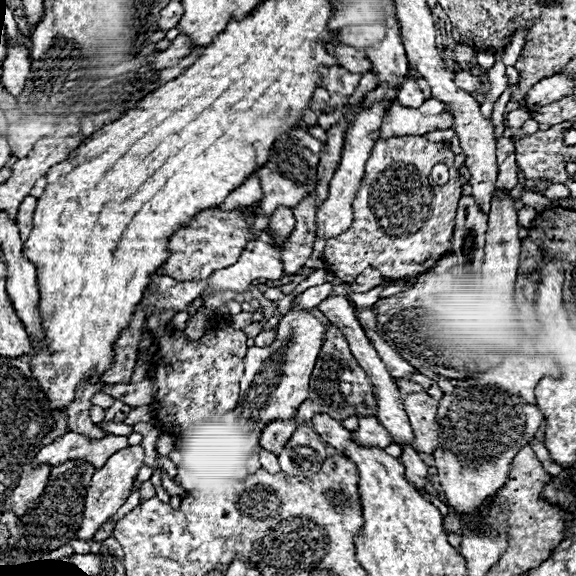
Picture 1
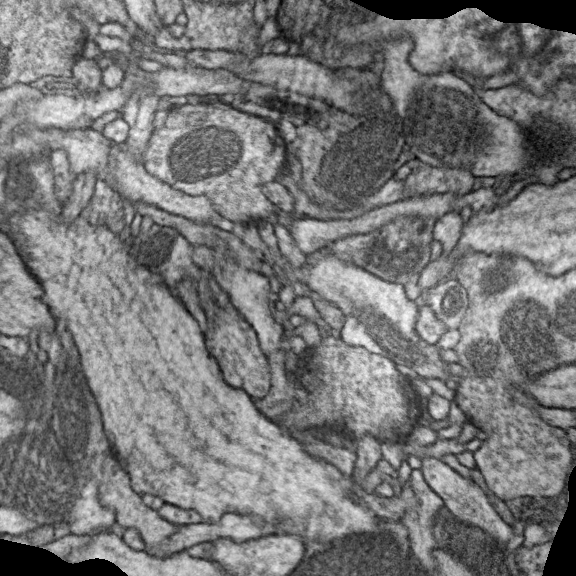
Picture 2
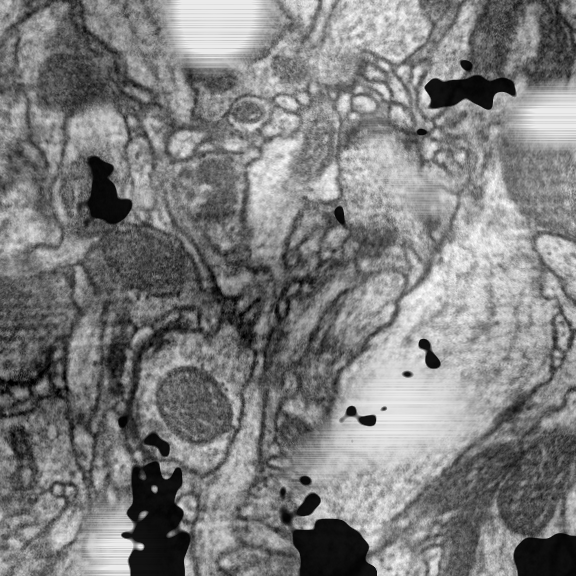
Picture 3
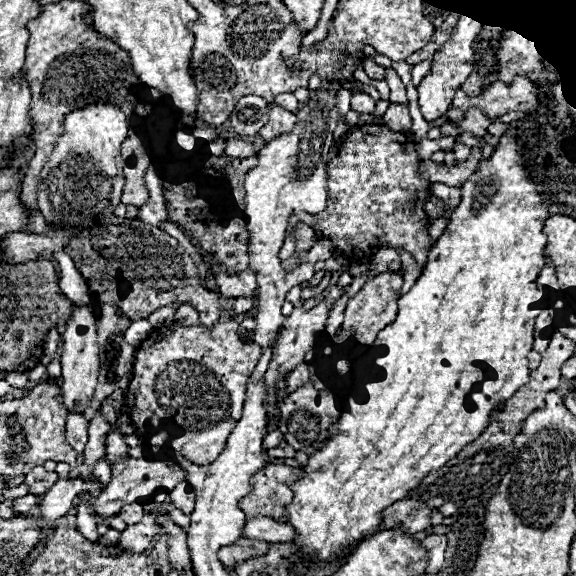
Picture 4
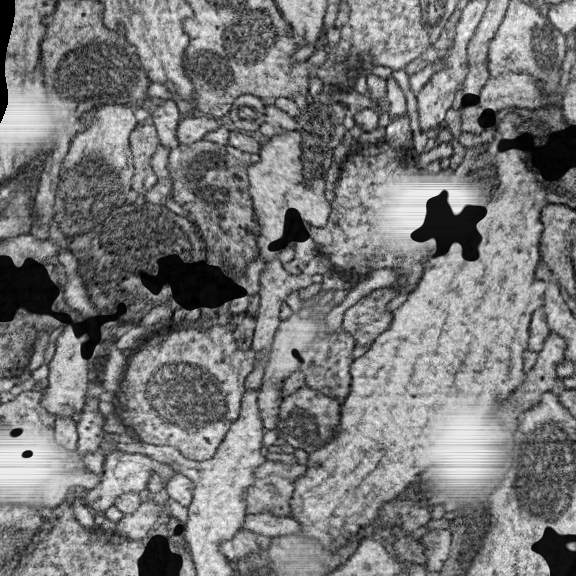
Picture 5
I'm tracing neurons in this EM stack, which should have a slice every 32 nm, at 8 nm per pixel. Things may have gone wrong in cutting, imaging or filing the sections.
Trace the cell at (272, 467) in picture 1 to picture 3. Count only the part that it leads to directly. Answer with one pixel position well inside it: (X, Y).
(287, 102)

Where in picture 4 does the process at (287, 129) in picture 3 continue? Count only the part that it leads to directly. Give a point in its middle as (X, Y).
(280, 121)

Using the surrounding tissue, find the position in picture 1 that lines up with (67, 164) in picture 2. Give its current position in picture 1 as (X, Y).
(371, 38)

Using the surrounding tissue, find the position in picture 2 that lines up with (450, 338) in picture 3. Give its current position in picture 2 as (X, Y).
(200, 421)

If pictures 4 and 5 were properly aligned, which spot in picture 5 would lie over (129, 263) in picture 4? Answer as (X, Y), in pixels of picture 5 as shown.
(136, 254)

